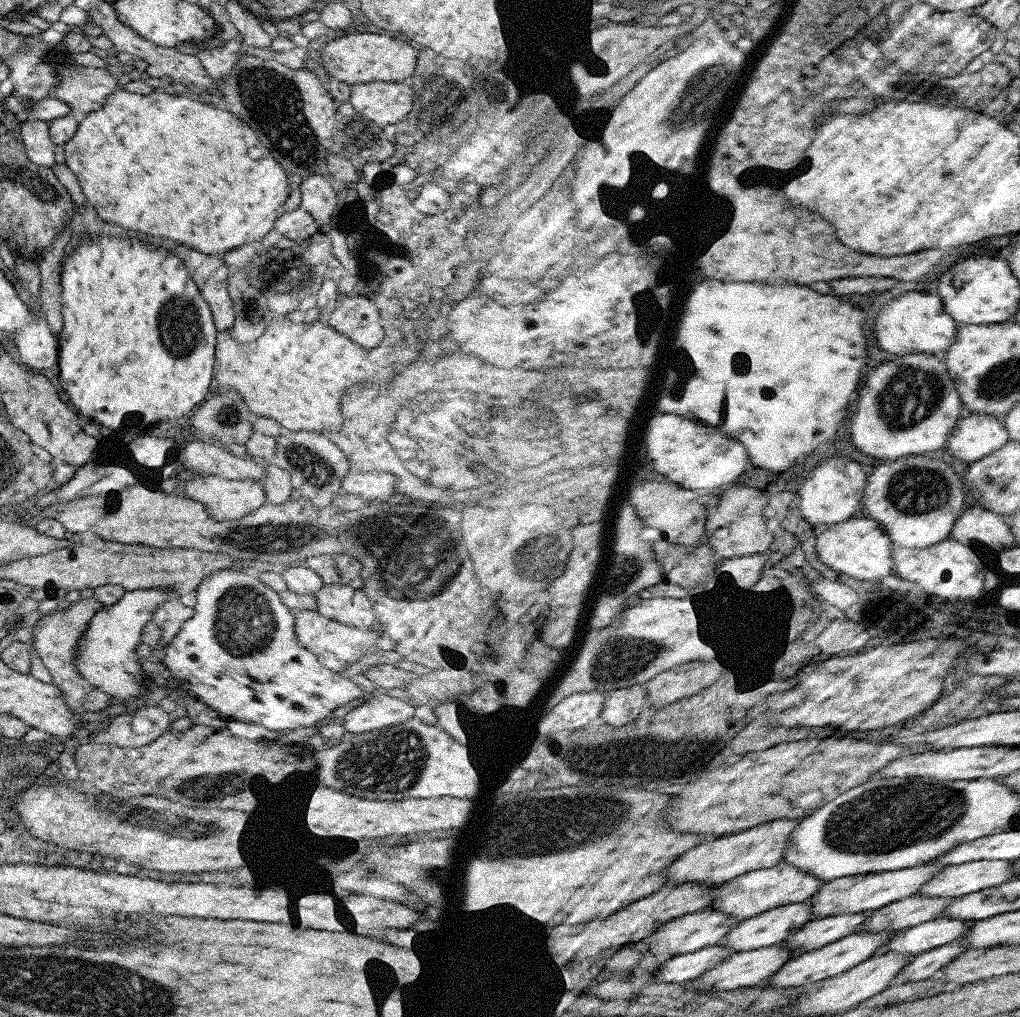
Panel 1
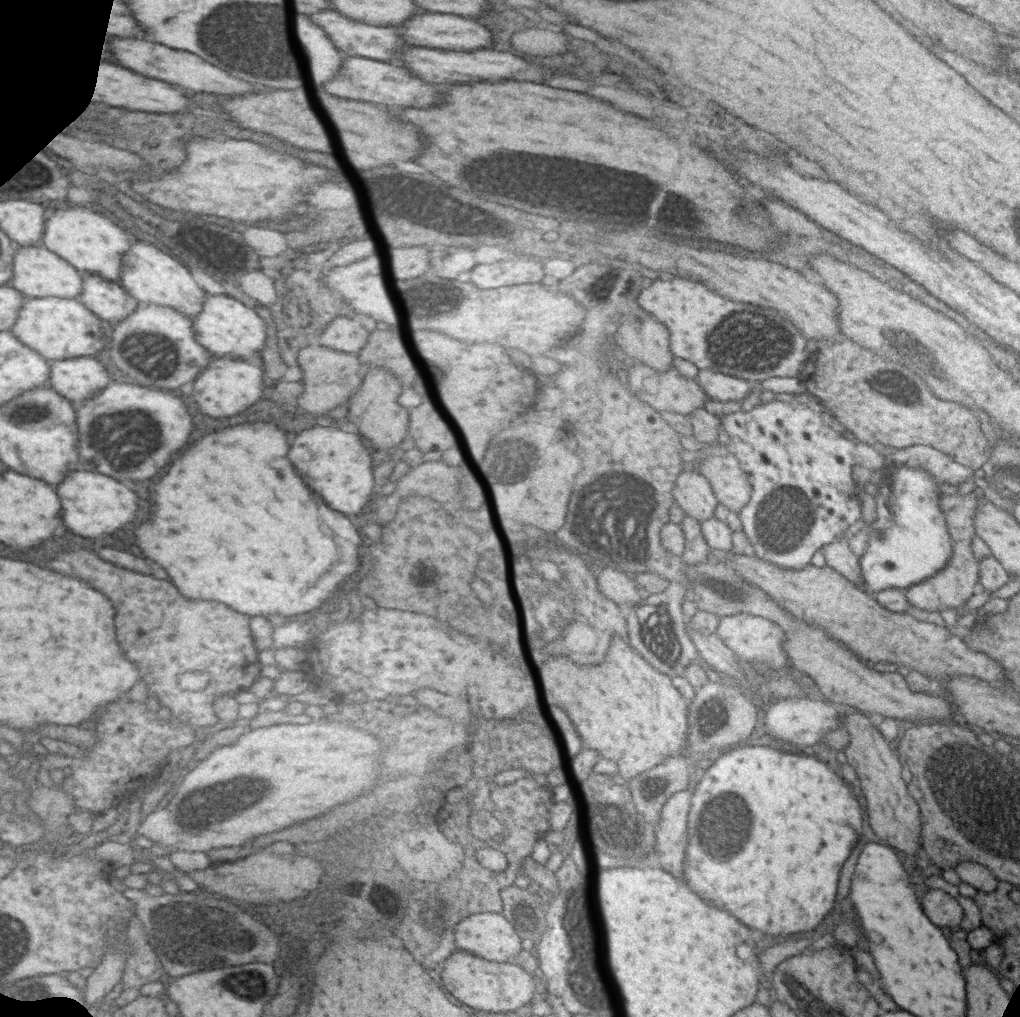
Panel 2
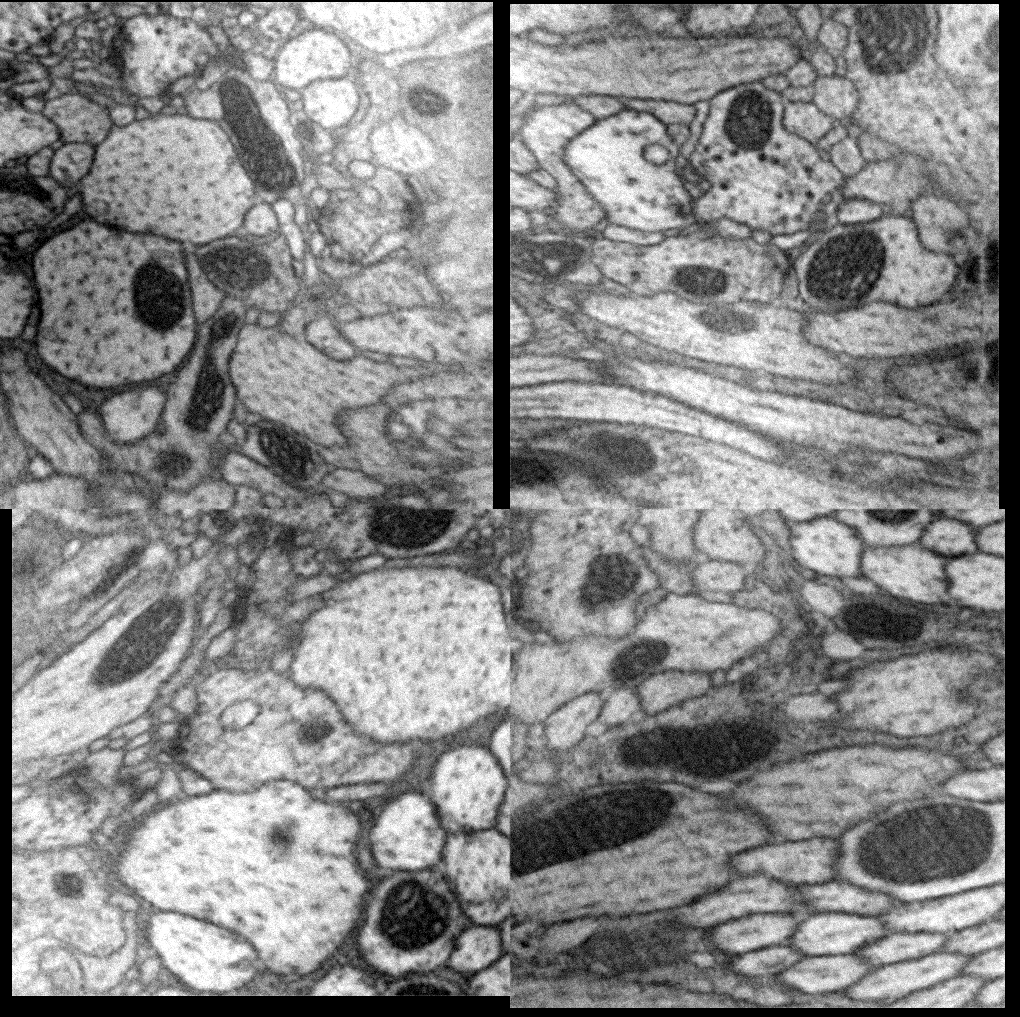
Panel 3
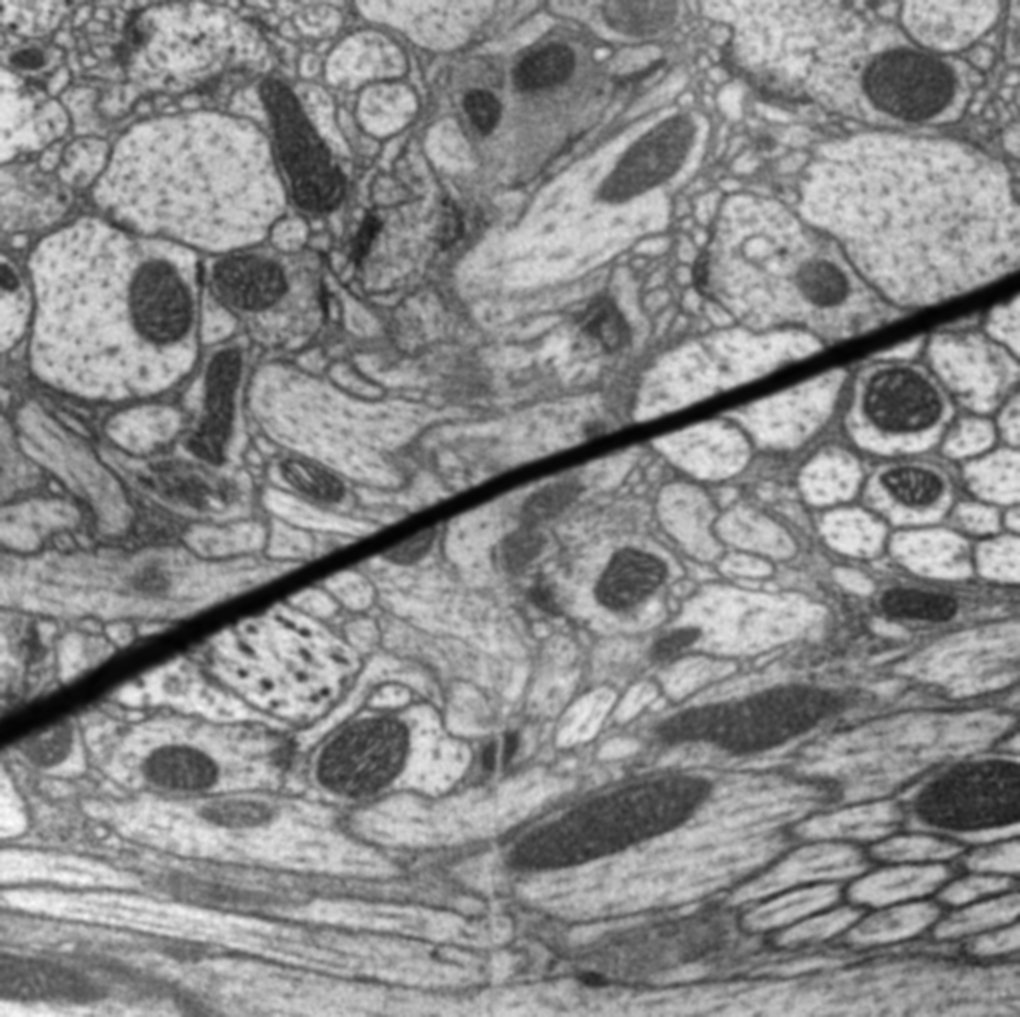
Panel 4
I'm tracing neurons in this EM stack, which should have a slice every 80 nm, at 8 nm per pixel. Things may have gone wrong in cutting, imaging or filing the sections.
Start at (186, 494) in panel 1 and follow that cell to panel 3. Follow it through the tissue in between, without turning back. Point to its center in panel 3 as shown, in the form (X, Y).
(737, 9)

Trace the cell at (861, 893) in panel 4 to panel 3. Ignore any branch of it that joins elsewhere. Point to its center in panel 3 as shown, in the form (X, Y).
(840, 934)

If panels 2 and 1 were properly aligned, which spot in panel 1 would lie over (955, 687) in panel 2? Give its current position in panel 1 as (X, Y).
(14, 542)

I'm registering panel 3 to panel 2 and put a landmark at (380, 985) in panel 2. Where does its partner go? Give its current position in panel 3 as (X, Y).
(395, 17)

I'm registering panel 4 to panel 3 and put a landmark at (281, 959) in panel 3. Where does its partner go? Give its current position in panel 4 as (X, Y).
(775, 446)

